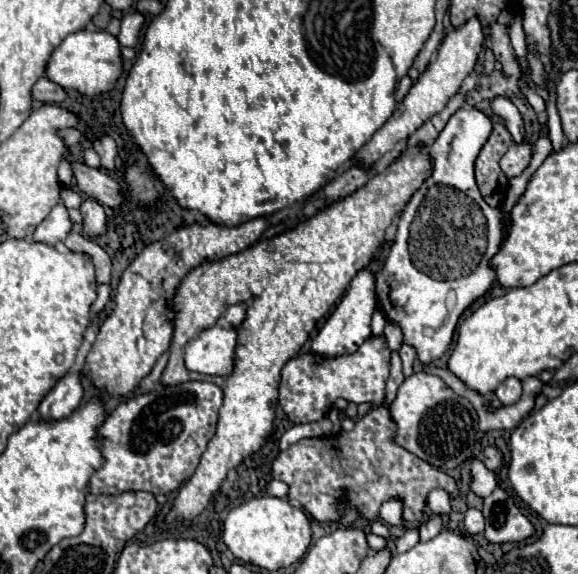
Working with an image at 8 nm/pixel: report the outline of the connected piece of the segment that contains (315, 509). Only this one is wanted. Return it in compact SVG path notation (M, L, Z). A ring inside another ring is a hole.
M374 406L366 416L356 420L350 432L336 436L302 438L288 450L278 452L272 462L272 478L288 484L288 500L298 500L306 512L318 522L336 522L340 518L338 504L356 508L366 520L380 518L384 500L402 502L402 520L410 526L418 524L424 516L426 496L434 488L446 490L452 498L458 496L458 486L452 476L430 466L428 462L412 456L392 440L394 424L386 406Z

